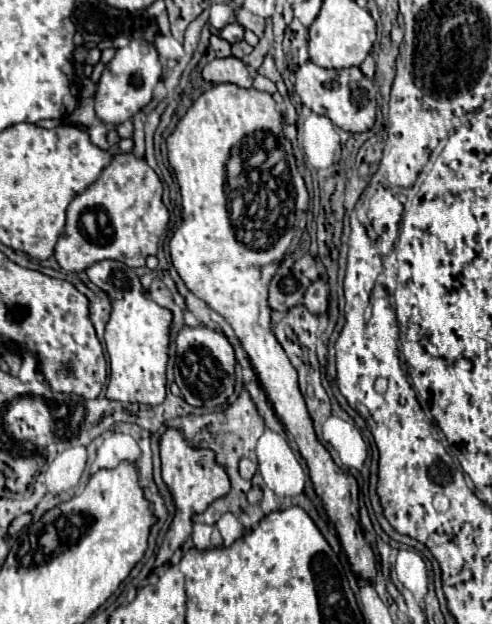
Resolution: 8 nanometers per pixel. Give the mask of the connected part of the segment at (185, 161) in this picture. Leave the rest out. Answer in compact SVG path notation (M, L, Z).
M234 84L212 86L178 120L174 132L166 138L166 148L168 162L174 168L176 182L182 194L182 224L168 242L172 264L184 280L186 288L198 298L202 298L220 316L224 316L226 322L232 326L236 338L240 340L254 366L254 372L258 374L260 384L268 392L268 398L272 400L274 412L282 420L286 434L292 436L292 440L298 444L298 450L308 464L314 490L322 498L322 504L338 530L342 550L348 556L352 572L362 580L374 582L376 558L356 518L358 484L348 470L334 464L328 450L316 440L304 398L298 390L298 374L270 330L268 282L282 264L282 258L286 254L292 254L298 246L306 226L306 210L310 202L306 184L296 168L292 144L282 132L282 116L276 108L276 102L270 94L260 92L256 88L242 90Z

